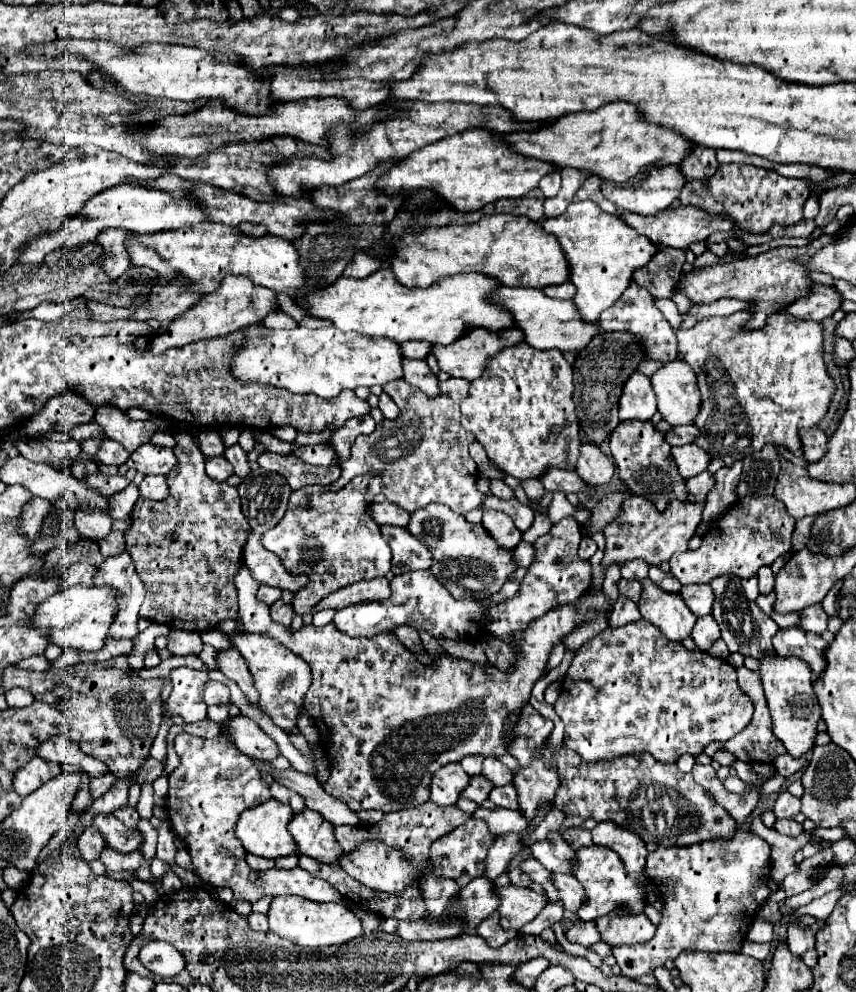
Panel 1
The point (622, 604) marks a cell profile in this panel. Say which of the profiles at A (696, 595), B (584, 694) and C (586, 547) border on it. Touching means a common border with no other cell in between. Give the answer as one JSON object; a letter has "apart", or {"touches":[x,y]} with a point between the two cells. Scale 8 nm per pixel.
{"A":"apart","B":{"touches":[623,625]},"C":"apart"}

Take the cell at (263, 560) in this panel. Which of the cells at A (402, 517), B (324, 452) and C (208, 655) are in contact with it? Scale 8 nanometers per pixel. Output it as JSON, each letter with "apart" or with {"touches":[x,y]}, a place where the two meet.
{"A":"apart","B":"apart","C":"apart"}

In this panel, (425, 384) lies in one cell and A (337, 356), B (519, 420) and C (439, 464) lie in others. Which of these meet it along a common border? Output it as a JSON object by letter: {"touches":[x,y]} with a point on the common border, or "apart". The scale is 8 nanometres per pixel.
{"A":{"touches":[402,367]},"B":"apart","C":{"touches":[421,390]}}

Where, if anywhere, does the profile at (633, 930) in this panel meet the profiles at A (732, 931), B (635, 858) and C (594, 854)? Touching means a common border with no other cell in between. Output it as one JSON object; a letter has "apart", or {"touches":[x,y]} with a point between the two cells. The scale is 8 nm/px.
{"A":{"touches":[637,943]},"B":"apart","C":{"touches":[619,911]}}

